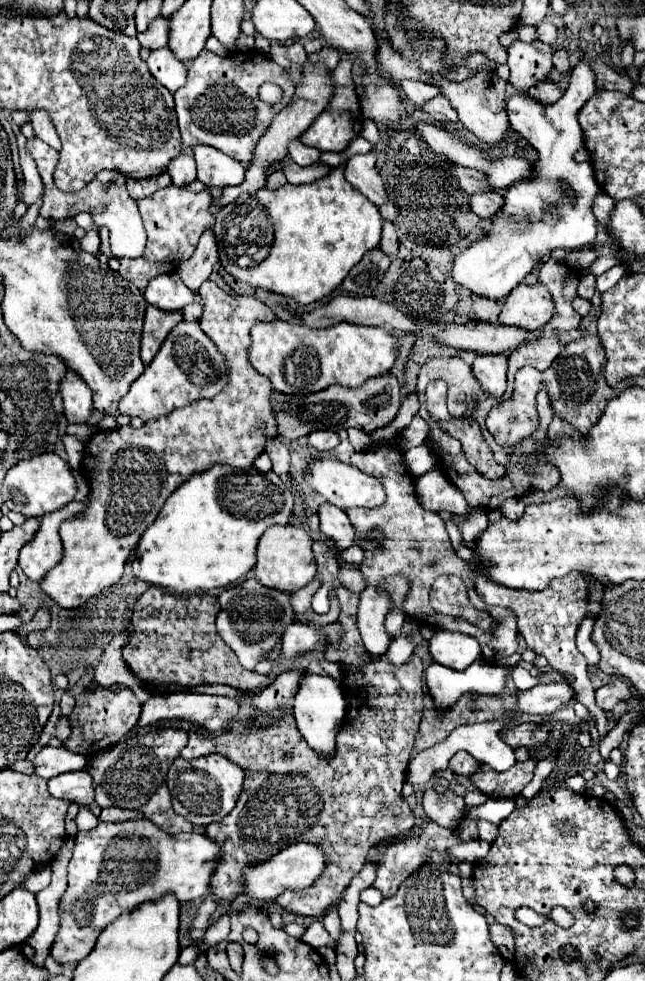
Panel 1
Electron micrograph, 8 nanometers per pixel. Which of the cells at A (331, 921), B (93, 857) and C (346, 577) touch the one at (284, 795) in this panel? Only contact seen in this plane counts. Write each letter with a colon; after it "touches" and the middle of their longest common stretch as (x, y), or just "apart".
A: touches (327, 911)
B: touches (216, 862)
C: touches (349, 589)

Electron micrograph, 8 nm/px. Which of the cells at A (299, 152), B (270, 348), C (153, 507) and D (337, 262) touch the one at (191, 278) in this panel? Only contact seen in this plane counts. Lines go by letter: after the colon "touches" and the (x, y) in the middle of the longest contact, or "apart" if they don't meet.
A: apart
B: apart
C: touches (201, 283)
D: touches (216, 245)

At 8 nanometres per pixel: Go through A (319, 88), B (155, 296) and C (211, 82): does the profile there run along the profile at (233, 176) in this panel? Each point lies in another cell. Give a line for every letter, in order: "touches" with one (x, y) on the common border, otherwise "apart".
A: touches (238, 184)
B: apart
C: touches (222, 151)

